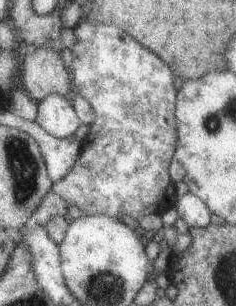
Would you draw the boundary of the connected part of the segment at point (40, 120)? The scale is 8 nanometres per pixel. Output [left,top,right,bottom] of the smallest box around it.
[35,93,82,139]

